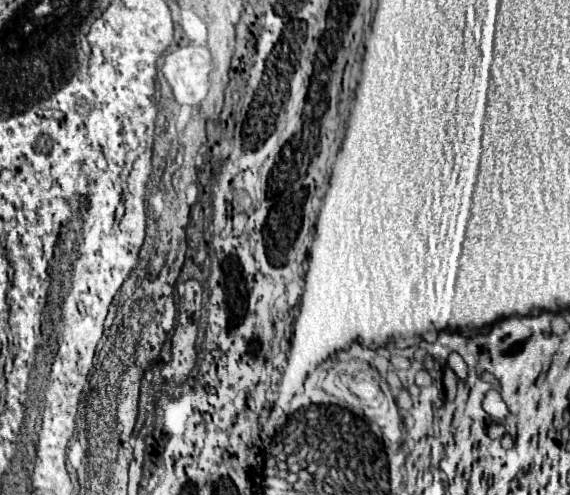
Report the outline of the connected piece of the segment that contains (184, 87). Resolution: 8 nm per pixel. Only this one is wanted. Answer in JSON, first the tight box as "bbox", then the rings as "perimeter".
{"bbox":[162,44,210,106],"perimeter":[[[188,44],[170,52],[162,68],[176,102],[182,106],[196,106],[206,98],[210,70],[210,52],[198,44]]]}

